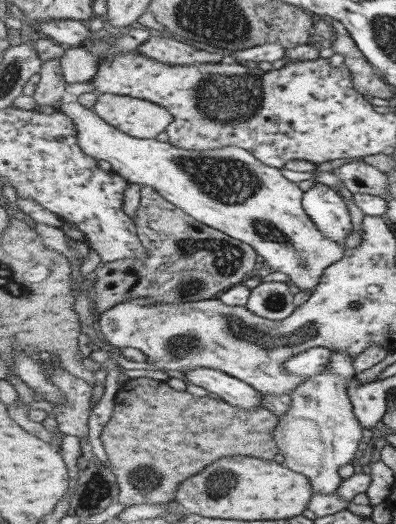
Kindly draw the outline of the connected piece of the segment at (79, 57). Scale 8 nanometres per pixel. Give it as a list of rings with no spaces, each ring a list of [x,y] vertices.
[[[86,46],[66,47],[60,60],[66,83],[85,83],[99,71],[99,56]]]

